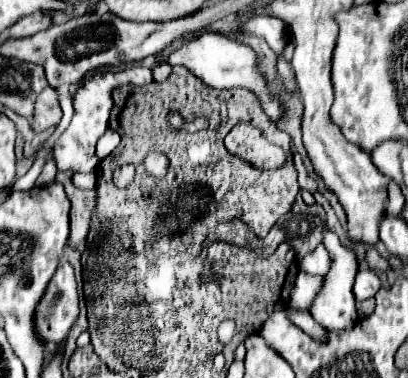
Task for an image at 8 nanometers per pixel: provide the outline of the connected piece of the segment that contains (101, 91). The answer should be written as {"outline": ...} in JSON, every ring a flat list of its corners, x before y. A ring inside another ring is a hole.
{"outline":[[131,66,125,70,111,70,111,68,97,70,91,78,85,78,73,96,73,104,75,104,73,120,53,146,53,156,55,156,57,168,59,170,73,168,75,172,97,170,101,160,95,154,95,144,97,144,99,136,105,132,105,128,109,126,109,114,113,110,113,90,127,86,127,84,143,86,145,82,153,82,153,76,151,76,151,70,143,68,143,66]]}

